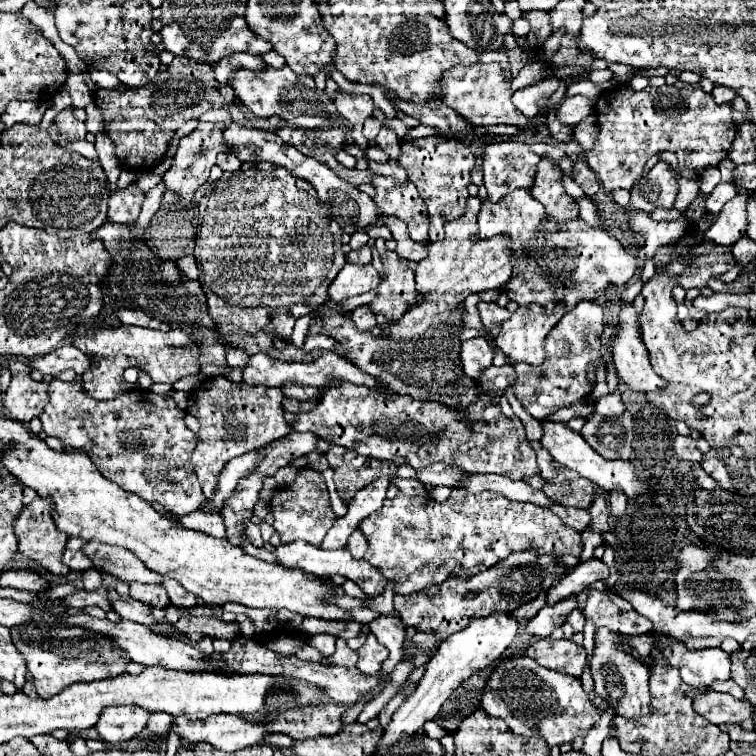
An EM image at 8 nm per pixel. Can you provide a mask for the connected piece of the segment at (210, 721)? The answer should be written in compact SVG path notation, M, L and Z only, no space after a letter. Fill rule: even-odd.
M212 715L204 721L178 717L172 731L186 745L196 745L204 741L220 751L238 751L254 743L264 743L264 737L268 735L262 723L244 721L238 715Z

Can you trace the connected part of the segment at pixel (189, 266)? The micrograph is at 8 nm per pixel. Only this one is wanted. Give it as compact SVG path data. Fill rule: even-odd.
M186 255L186 257L178 259L178 267L180 267L180 271L182 271L184 277L190 277L190 279L198 277L198 267L196 267L194 255Z

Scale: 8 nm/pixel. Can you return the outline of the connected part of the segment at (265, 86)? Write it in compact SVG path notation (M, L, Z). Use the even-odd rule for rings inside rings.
M284 65L282 69L268 67L264 71L238 69L228 79L228 85L234 89L238 103L244 105L252 117L278 115L278 117L286 119L290 125L298 125L298 127L304 127L304 129L316 129L316 127L324 125L324 121L326 121L320 115L320 111L312 109L314 105L324 103L326 95L316 89L312 77L296 75L296 73L292 73L292 69L288 69L288 65Z

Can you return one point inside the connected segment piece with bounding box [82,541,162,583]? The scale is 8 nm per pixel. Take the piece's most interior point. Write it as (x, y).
(116, 561)

